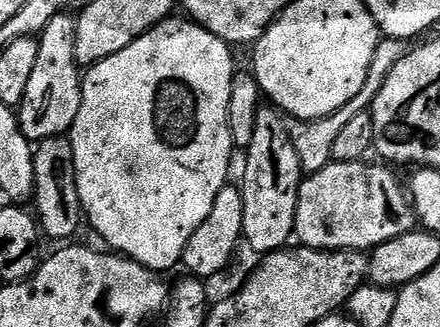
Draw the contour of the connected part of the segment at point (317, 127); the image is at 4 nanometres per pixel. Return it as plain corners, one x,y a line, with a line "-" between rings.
383,37
379,41
372,64
368,68
368,80
364,80
364,88
360,88
360,92
356,92
356,96
352,96
352,100
344,104
344,108
336,108
336,112
323,118
290,118
287,121
286,127
292,144
296,148
296,156
300,156
303,175
309,176
320,172
320,168
324,168
332,161
332,147
336,145
340,132
352,121
352,116
369,111
370,106
376,100
376,92
380,92
380,88
384,88
384,80
388,80
388,72
396,68
398,59
403,58
406,51
407,47
400,44
399,39

